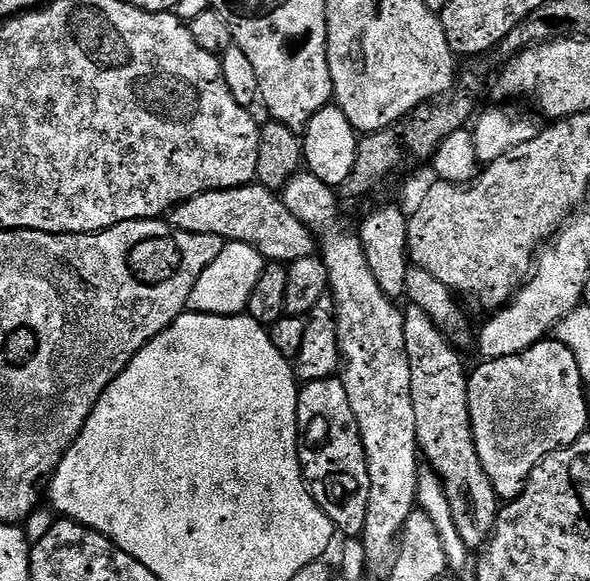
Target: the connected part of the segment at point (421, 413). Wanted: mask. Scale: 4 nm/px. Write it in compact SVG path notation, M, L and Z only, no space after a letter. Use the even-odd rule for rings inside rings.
M413 304L406 306L401 316L405 327L405 351L409 355L409 387L413 395L413 415L417 419L417 443L424 462L429 464L430 472L439 476L445 495L449 499L449 507L453 510L453 523L457 523L457 535L461 535L461 543L465 543L468 551L479 551L491 539L495 530L495 520L499 518L501 502L493 491L493 483L489 483L489 475L485 475L485 467L481 467L479 452L473 439L471 430L471 416L469 415L469 391L467 379L468 366L463 366L460 350L448 341L446 335L421 311L421 307Z

